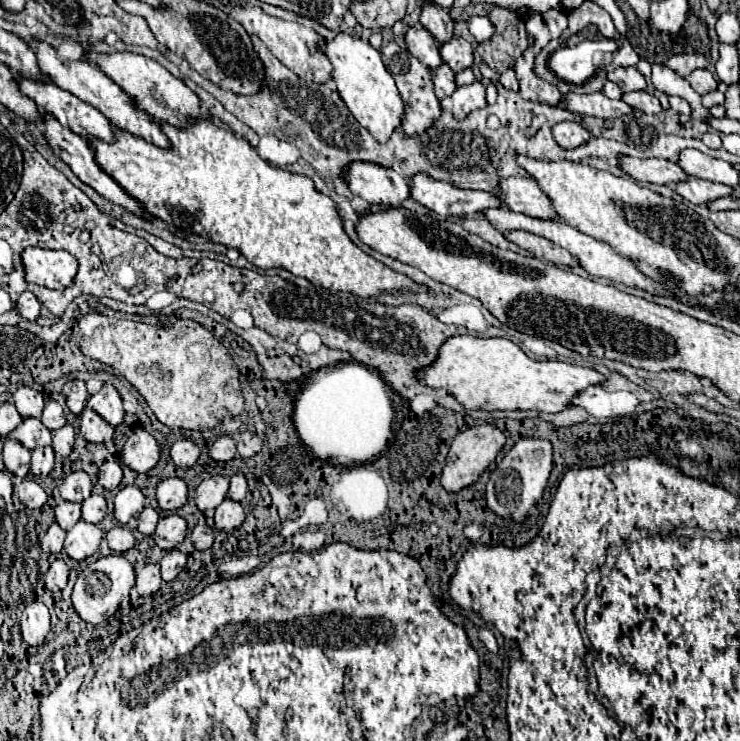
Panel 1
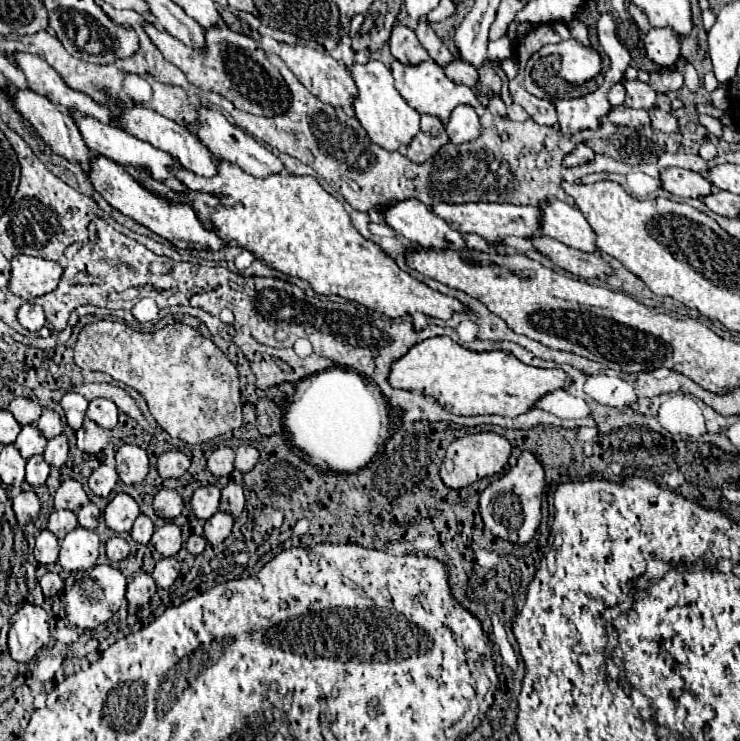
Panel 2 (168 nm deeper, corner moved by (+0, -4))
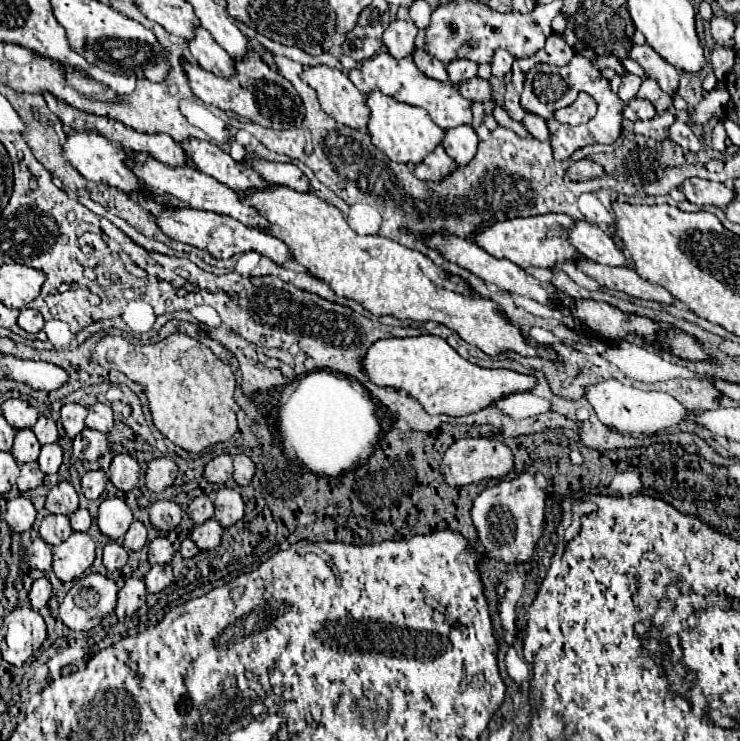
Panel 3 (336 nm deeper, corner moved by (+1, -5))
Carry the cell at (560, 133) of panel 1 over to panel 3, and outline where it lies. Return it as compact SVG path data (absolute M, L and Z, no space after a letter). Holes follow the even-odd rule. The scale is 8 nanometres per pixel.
M582 159L582 161L574 163L570 167L570 171L566 173L566 177L570 181L588 181L588 179L602 177L602 175L604 175L604 169L600 165L596 165L594 161L590 161L590 159Z

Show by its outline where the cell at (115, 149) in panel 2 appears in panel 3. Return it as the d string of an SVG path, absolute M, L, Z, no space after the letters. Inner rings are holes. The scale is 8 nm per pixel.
M130 153L130 157L132 157L132 161L130 161L128 165L130 165L130 167L136 171L136 175L138 175L144 183L148 183L154 191L172 195L172 197L180 199L182 203L190 205L192 209L228 215L228 217L234 217L234 219L238 219L240 223L244 223L244 225L248 225L248 227L268 229L268 221L266 221L262 215L258 215L258 211L256 211L254 207L246 205L238 193L234 193L228 185L216 181L214 177L204 175L202 171L198 171L198 169L194 169L194 167L174 167L174 169L172 169L172 167L168 167L168 165L152 159L152 157L148 157L148 155L144 155L144 153Z

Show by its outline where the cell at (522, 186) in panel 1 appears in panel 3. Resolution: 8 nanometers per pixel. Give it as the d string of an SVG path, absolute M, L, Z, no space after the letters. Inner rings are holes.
M576 221L574 227L568 231L568 239L586 259L610 267L630 265L630 257L598 225L592 225L588 221Z

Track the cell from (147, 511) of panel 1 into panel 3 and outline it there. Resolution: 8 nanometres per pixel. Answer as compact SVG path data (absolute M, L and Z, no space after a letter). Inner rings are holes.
M132 521L130 529L124 535L124 547L126 551L140 551L146 545L146 527L142 521Z

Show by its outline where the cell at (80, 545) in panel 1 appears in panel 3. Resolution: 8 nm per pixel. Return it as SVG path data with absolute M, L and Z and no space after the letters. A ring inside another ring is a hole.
M72 533L58 547L52 547L52 571L60 581L74 581L94 563L94 541L88 533Z

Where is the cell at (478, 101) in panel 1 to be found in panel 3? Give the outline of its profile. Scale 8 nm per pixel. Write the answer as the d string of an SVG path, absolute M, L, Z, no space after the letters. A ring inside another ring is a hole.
M460 125L460 127L448 129L446 137L442 141L442 147L460 167L464 167L476 155L476 147L478 147L476 131L470 125Z

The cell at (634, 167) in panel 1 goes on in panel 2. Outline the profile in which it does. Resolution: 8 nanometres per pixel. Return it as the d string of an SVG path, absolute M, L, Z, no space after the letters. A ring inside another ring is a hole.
M663 168L659 182L663 190L683 198L699 198L711 192L711 184L699 172L685 168Z

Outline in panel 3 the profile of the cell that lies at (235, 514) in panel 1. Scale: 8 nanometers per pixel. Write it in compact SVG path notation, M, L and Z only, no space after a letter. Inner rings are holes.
M208 519L202 525L196 525L192 531L192 541L196 543L196 547L200 551L212 551L220 545L220 537L222 537L222 525L216 519Z

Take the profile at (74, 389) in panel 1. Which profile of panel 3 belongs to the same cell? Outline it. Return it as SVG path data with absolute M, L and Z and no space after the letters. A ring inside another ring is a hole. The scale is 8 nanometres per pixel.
M66 403L60 411L60 423L66 431L66 437L74 439L86 425L84 425L84 419L86 419L86 409L82 405L76 405L76 403Z

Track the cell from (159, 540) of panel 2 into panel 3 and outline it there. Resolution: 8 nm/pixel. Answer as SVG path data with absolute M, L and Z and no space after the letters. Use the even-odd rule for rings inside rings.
M156 537L152 543L150 543L150 551L152 551L152 563L170 563L172 561L172 555L174 555L174 547L172 543L166 539L166 537Z

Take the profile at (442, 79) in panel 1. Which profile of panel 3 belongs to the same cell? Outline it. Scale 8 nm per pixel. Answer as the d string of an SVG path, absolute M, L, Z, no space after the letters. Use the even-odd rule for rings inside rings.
M378 53L372 59L366 59L360 69L358 67L352 69L350 81L364 95L380 89L380 93L384 93L400 103L426 109L430 119L444 131L452 129L452 127L460 127L460 125L470 125L470 121L472 121L472 111L470 111L472 103L466 101L452 83L440 83L440 81L430 79L424 73L420 73L410 55L404 59L394 59L390 53Z

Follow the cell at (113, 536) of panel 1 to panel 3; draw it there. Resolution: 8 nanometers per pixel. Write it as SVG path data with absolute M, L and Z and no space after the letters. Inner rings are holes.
M110 541L110 543L104 547L104 557L102 557L102 561L104 561L104 567L106 567L108 571L116 571L116 569L122 569L122 567L126 565L128 553L126 553L126 549L124 549L120 543Z

